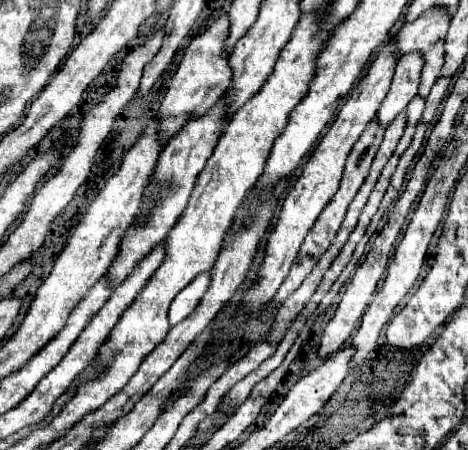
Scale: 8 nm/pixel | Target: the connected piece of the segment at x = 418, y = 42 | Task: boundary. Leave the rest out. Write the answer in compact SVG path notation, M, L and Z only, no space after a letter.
M430 9L418 17L418 21L404 23L402 29L396 35L396 43L400 47L400 55L420 49L424 53L424 69L422 69L422 83L420 83L420 93L426 97L438 79L438 73L442 69L444 61L444 39L446 39L446 29L450 25L450 17L446 17L444 9Z

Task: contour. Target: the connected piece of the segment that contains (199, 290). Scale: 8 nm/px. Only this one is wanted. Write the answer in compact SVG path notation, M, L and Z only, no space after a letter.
M202 273L174 297L174 301L170 305L170 315L168 315L170 325L176 325L176 323L184 321L194 311L194 307L198 305L198 301L206 293L208 285L210 285L210 273Z

